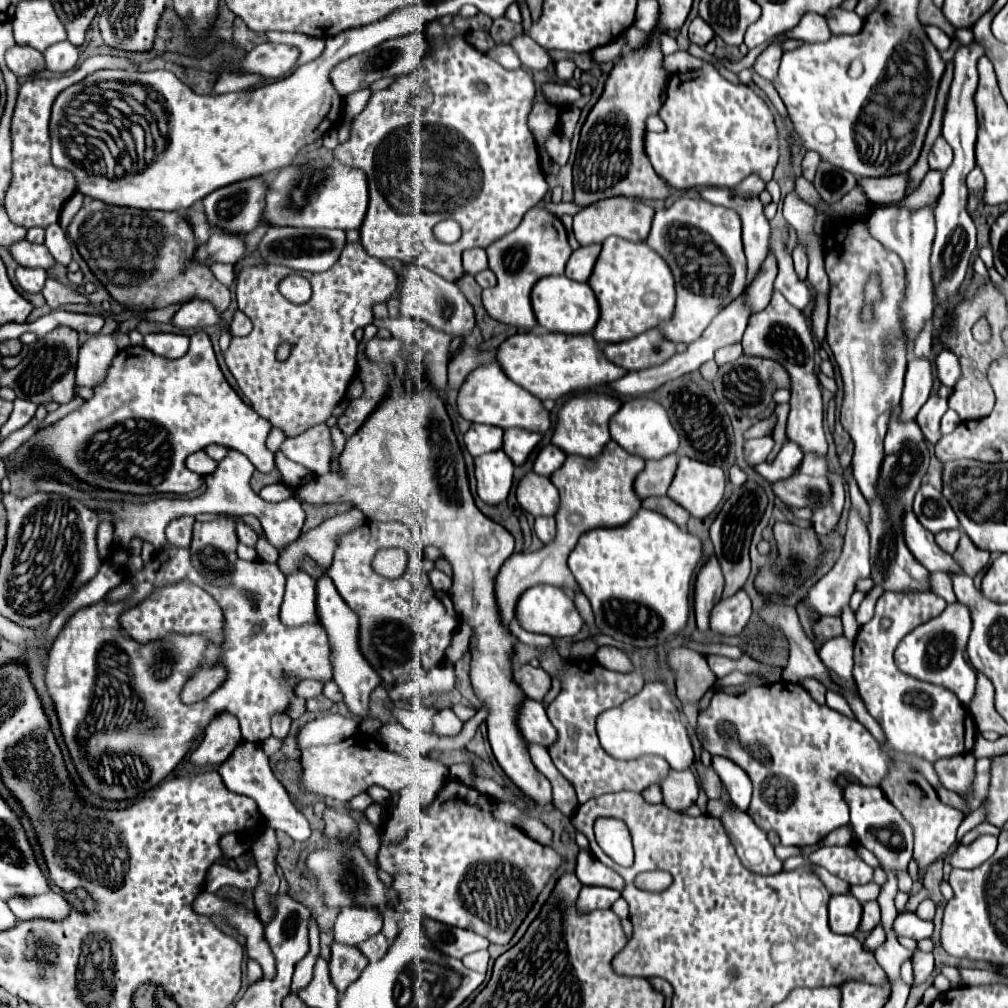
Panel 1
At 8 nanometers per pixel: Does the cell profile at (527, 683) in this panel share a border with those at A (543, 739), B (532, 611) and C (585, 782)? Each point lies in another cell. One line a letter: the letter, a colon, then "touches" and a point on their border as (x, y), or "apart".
A: touches (534, 699)
B: apart
C: touches (546, 671)

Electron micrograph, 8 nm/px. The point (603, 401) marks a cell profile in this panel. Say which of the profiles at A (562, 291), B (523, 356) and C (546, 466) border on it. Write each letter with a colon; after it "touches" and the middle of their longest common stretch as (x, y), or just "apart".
A: apart
B: touches (578, 393)
C: touches (559, 448)

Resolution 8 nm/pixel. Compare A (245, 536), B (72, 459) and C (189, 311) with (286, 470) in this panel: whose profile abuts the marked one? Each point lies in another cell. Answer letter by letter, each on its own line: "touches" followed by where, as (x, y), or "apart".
A: apart
B: touches (274, 459)
C: apart

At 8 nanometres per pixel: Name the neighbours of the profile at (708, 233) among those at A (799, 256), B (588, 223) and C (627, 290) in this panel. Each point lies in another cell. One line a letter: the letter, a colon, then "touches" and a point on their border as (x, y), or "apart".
A: apart
B: touches (651, 224)
C: touches (672, 275)

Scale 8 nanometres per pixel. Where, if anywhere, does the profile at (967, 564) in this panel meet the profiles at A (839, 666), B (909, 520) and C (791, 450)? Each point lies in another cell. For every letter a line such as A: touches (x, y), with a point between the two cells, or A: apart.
A: apart
B: touches (955, 562)
C: apart

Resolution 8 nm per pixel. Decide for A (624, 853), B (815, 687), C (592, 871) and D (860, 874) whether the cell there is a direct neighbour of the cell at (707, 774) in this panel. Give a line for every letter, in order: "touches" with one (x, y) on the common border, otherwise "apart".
A: apart
B: apart
C: apart
D: apart

